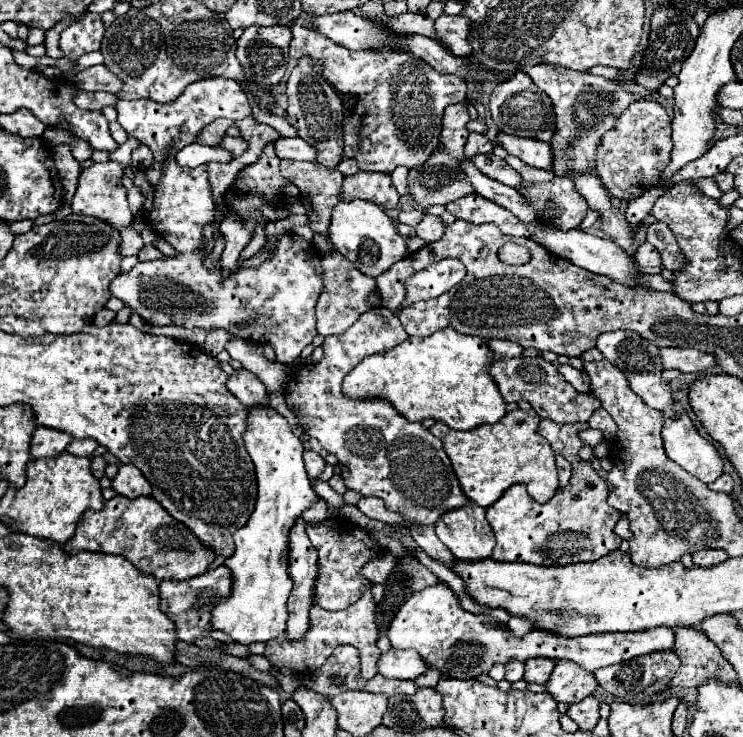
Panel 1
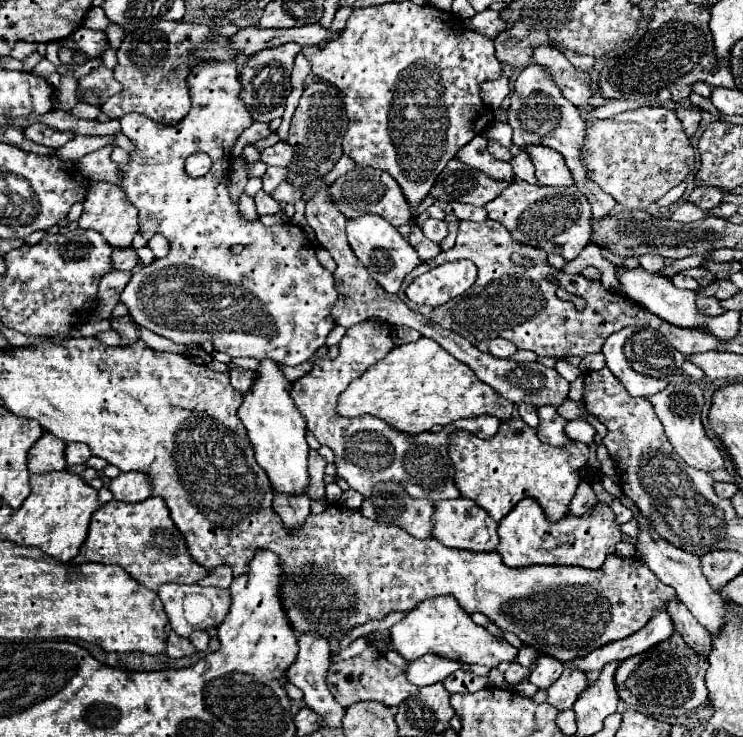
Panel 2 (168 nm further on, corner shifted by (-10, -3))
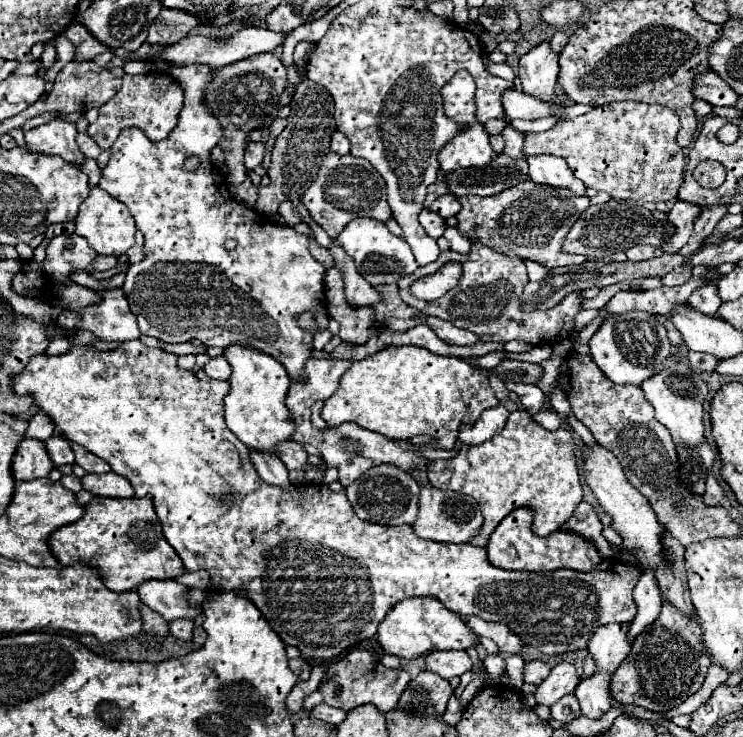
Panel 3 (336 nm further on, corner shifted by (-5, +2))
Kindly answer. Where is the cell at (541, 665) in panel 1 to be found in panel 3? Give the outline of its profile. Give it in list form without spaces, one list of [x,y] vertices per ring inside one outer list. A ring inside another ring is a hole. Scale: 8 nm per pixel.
[[[533,660],[533,662],[527,662],[525,664],[525,670],[523,670],[523,680],[529,682],[529,684],[535,684],[539,686],[551,672],[551,666],[543,660]]]

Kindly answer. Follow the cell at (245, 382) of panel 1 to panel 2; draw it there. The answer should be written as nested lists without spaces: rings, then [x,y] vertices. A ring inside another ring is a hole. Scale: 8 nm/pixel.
[[[232,367],[228,371],[230,375],[230,383],[234,389],[238,389],[240,393],[246,393],[250,387],[252,387],[252,381],[254,381],[254,371],[248,371],[248,369],[240,369],[240,367]]]

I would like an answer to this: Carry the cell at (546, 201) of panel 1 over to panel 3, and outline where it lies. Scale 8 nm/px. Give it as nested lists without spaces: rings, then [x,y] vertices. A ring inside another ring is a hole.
[[[525,180],[519,182],[519,186],[511,186],[495,196],[467,196],[459,198],[459,202],[463,206],[457,214],[457,226],[461,234],[473,234],[475,226],[479,224],[479,238],[483,238],[483,242],[487,242],[487,246],[491,246],[499,254],[515,254],[523,260],[531,258],[545,264],[547,268],[583,264],[587,260],[585,256],[563,252],[563,240],[567,232],[571,230],[575,220],[589,208],[587,196],[577,196],[575,192],[565,188]]]

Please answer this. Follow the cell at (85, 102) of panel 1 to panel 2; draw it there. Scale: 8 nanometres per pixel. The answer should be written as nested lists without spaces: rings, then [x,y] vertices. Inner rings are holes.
[[[78,103],[78,105],[70,111],[70,115],[80,117],[80,119],[96,119],[98,113],[100,113],[98,107],[94,107],[94,105],[86,105],[86,103]]]

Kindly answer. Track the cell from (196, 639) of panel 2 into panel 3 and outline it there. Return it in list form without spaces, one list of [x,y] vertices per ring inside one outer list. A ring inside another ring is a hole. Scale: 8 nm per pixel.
[[[177,620],[169,624],[169,630],[179,640],[193,640],[193,622],[191,620]]]

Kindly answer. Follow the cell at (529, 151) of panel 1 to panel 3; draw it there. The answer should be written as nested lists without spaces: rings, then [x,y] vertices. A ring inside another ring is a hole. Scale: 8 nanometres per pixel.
[[[539,154],[539,156],[529,156],[527,162],[529,162],[529,178],[533,182],[569,188],[575,194],[585,194],[585,184],[571,174],[571,168],[563,158],[551,154]]]

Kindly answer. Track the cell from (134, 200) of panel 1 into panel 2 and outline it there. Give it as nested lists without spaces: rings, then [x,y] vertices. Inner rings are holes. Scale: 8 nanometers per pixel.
[[[106,145],[98,151],[92,151],[84,155],[78,161],[80,173],[90,181],[106,181],[106,183],[118,183],[118,165],[110,159],[112,145]]]

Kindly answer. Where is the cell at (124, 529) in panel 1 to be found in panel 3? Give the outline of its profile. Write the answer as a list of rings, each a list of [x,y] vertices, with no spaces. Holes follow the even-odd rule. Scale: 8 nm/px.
[[[95,496],[87,506],[83,518],[59,528],[49,538],[55,558],[63,566],[87,564],[103,572],[107,588],[115,592],[137,590],[149,580],[167,580],[185,574],[185,566],[173,546],[163,538],[163,526],[155,514],[151,496],[143,498],[103,498]]]

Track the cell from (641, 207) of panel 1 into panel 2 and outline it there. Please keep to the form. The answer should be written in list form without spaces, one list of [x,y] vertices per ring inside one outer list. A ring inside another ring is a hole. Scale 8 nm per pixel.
[[[680,183],[678,187],[670,189],[670,191],[658,201],[658,205],[660,205],[660,207],[668,207],[668,205],[672,205],[674,201],[678,201],[678,199],[684,195],[684,191],[686,191],[686,183]]]

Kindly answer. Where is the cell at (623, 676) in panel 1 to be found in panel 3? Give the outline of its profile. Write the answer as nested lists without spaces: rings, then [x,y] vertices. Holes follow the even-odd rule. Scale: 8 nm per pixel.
[[[663,602],[659,618],[635,638],[627,660],[613,674],[611,696],[621,704],[637,704],[655,712],[667,712],[701,688],[709,664],[699,622],[687,620],[685,614],[679,614],[671,604]]]

